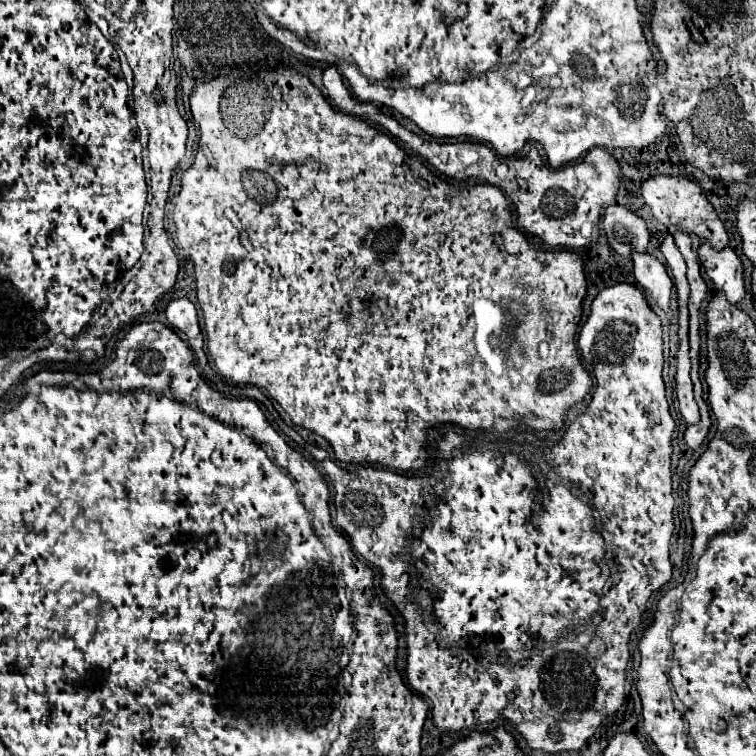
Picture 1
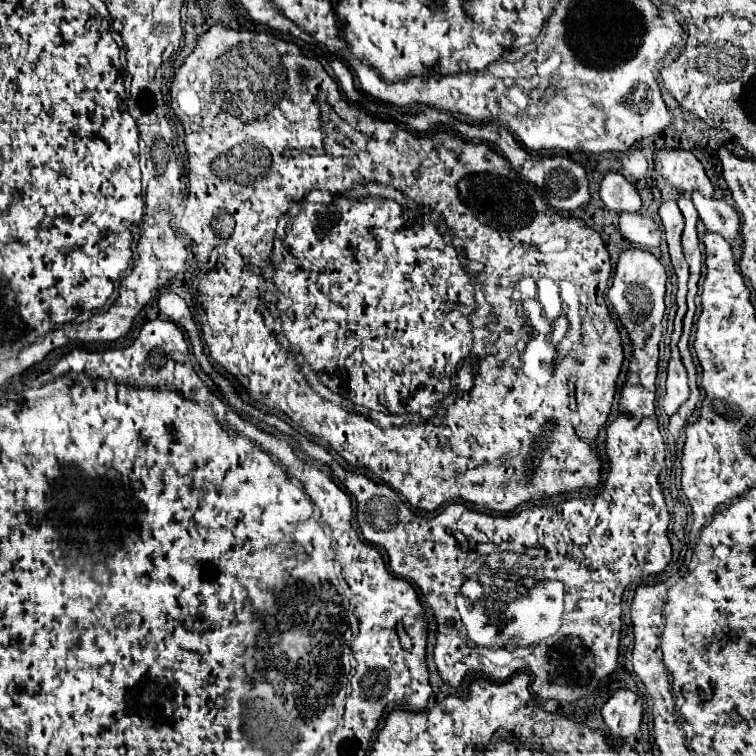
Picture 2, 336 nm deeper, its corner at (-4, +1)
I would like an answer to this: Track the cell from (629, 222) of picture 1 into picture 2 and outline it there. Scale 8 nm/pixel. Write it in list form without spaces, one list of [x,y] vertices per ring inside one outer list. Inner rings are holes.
[[[608,172],[600,184],[600,196],[610,210],[616,212],[638,212],[640,194],[638,190],[618,172]]]

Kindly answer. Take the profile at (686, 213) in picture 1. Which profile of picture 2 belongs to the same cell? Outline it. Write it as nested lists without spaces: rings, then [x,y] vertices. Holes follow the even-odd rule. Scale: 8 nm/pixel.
[[[660,148],[654,152],[656,172],[662,174],[676,190],[690,194],[690,190],[698,190],[700,194],[712,198],[714,190],[704,172],[704,166],[698,158],[682,148]]]

